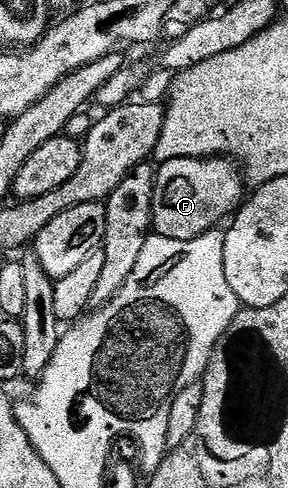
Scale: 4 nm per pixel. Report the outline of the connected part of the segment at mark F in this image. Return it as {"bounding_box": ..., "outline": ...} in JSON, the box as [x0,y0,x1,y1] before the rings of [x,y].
{"bounding_box":[152,156,246,240],"outline":[[[227,156],[170,158],[161,163],[156,171],[152,201],[152,229],[161,238],[194,240],[208,230],[217,229],[220,221],[235,215],[245,201],[246,182],[241,167]]]}

